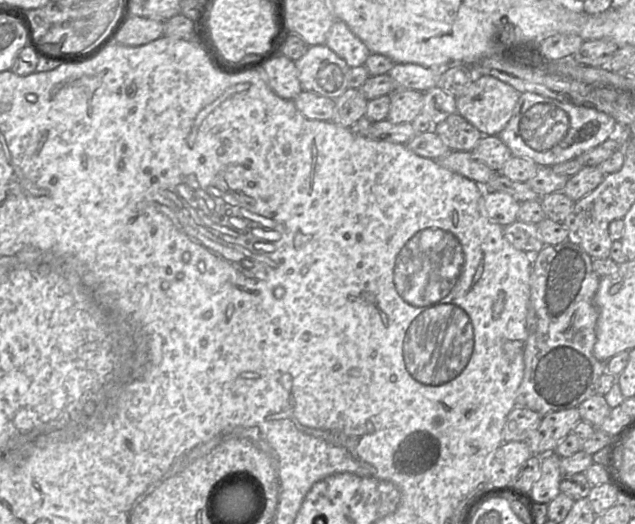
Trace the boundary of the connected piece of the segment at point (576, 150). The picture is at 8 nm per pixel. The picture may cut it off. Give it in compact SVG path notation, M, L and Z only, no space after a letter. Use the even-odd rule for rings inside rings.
M532 92L521 93L506 127L499 138L513 156L533 160L539 167L576 159L617 133L617 123L611 116L591 106L561 102Z

